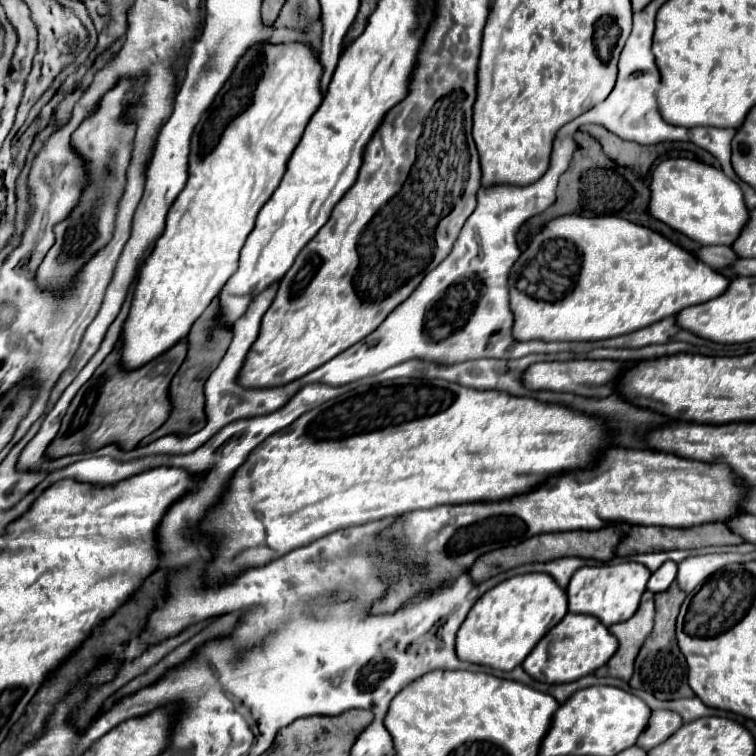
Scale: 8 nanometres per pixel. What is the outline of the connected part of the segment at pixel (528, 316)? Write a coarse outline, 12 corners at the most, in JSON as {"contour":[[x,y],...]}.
{"contour":[[616,215],[552,219],[510,271],[512,335],[598,341],[730,279]]}

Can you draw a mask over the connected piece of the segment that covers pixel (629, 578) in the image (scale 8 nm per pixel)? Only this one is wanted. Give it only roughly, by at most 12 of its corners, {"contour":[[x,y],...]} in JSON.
{"contour":[[642,563],[582,567],[568,611],[606,627],[630,619],[650,579]]}

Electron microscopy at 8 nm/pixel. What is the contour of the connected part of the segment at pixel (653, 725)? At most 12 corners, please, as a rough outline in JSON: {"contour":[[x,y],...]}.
{"contour":[[652,711],[636,745],[650,751],[684,723],[674,711]]}

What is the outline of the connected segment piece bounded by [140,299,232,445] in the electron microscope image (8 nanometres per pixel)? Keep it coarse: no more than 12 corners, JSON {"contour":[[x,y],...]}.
{"contour":[[218,299],[194,323],[188,355],[170,383],[168,421],[140,445],[204,427],[204,377],[232,331],[216,321]]}

